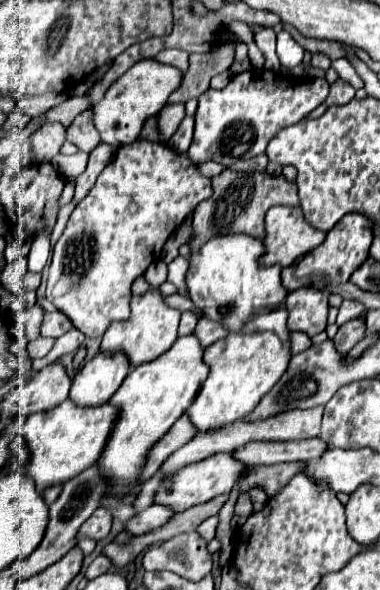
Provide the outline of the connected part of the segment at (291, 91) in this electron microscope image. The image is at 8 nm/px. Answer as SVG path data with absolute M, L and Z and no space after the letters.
M245 70L233 76L223 90L209 88L205 94L201 94L195 114L197 130L187 154L195 164L213 160L223 166L233 164L235 158L249 160L259 156L279 130L303 120L309 112L325 102L327 94L329 84L325 78L303 82L273 70Z

